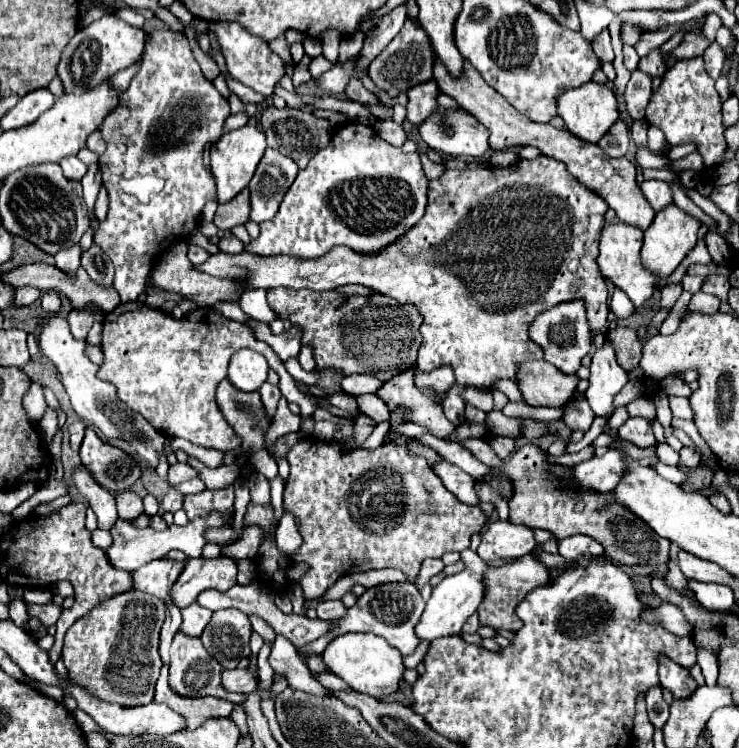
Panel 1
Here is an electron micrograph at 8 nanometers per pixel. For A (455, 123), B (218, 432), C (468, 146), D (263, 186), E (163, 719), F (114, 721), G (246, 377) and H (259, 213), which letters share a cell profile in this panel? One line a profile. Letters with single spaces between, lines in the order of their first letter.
A C
B
D H
E F
G

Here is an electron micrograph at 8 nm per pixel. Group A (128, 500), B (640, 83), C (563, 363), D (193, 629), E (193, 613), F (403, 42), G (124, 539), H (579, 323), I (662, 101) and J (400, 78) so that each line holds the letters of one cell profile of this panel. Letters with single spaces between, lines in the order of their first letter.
A
B
C H
D E
F J
G
I

